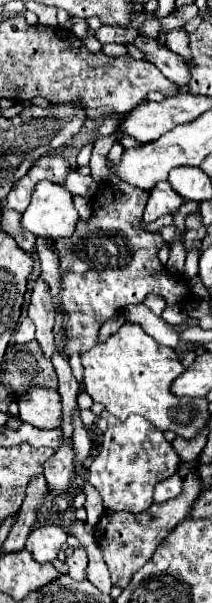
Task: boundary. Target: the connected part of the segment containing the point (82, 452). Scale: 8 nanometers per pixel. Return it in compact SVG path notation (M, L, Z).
M79 412L75 414L75 446L77 446L77 462L75 462L75 468L79 468L89 452L91 452L91 440L89 440L89 434L85 430L85 426L79 422Z

